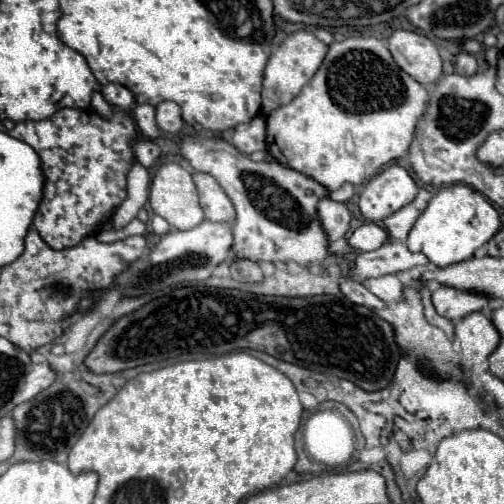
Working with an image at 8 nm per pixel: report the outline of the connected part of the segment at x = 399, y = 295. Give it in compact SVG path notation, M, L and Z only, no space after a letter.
M380 276L380 278L370 278L370 280L364 280L364 286L376 294L380 300L384 302L398 302L404 298L404 292L402 292L402 284L398 280L398 276Z

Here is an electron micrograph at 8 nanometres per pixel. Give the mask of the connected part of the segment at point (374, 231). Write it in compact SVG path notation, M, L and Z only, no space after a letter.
M368 222L368 224L358 226L352 232L352 236L348 238L348 246L354 250L360 250L360 252L372 252L372 250L378 250L388 240L390 240L390 236L384 226Z

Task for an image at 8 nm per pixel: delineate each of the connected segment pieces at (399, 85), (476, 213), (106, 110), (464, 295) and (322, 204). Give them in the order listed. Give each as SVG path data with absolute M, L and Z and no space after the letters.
M352 36L342 42L332 42L330 50L302 92L282 108L270 112L268 120L268 152L284 166L316 180L328 190L336 190L350 182L354 186L372 178L382 166L406 156L414 138L414 128L428 104L428 90L410 74L402 72L392 60L386 42L378 38Z
M454 184L434 194L426 210L414 222L406 246L410 252L422 252L432 264L444 268L472 258L474 252L500 230L500 226L502 222L498 212L478 190L464 184Z
M96 94L94 98L92 98L92 110L96 110L100 116L104 116L104 118L110 118L110 106L108 106L108 102L104 100L104 96L100 96L100 94Z
M442 286L432 294L434 308L438 310L440 316L446 316L448 320L460 320L468 316L470 312L478 312L488 304L486 294L478 292L468 292L468 290L456 290L450 286Z
M328 196L318 202L318 218L330 242L342 238L350 230L350 212L346 204L334 202Z

